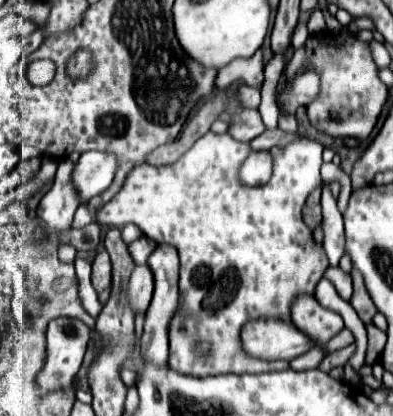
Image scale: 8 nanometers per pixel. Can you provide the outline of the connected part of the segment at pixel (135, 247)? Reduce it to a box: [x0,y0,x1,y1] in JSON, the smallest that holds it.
[129,236,155,264]

